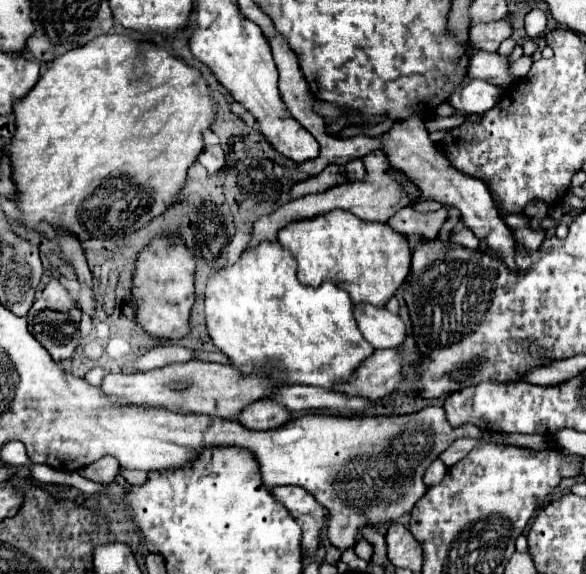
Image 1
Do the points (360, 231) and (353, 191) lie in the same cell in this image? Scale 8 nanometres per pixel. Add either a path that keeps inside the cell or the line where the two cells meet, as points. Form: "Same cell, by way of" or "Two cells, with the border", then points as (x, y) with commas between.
Two cells, with the border (280, 231), (292, 222), (296, 223), (300, 220), (317, 218), (318, 216), (332, 213), (332, 210), (337, 209), (352, 213), (361, 221), (388, 223)

